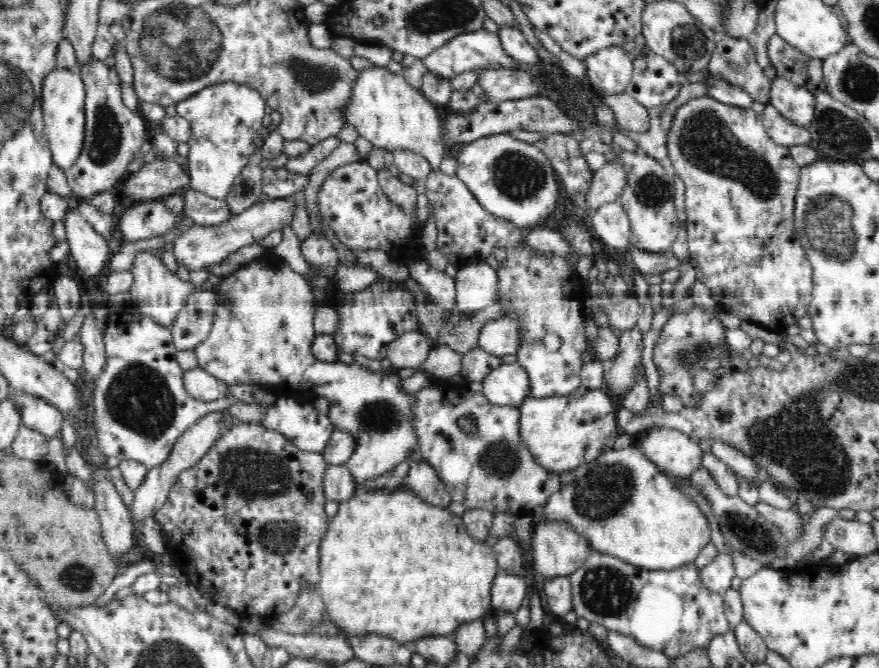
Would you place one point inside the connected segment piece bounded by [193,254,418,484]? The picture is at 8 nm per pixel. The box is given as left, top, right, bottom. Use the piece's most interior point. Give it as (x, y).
(263, 332)

